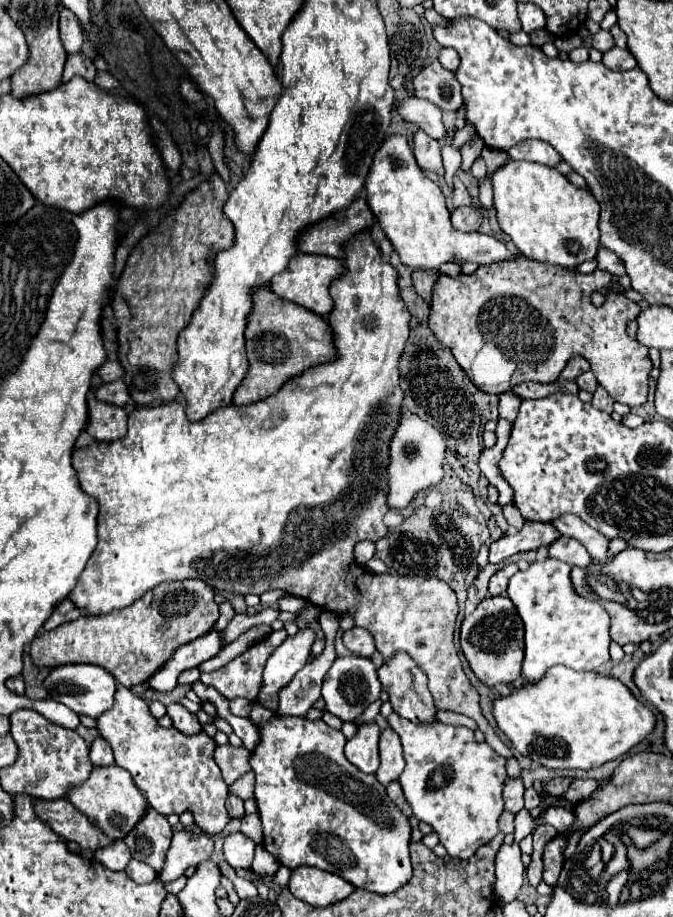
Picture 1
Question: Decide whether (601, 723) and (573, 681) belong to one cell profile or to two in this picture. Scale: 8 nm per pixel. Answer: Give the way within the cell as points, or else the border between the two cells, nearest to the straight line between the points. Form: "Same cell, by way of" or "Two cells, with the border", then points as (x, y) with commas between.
Same cell, by way of (580, 705)

